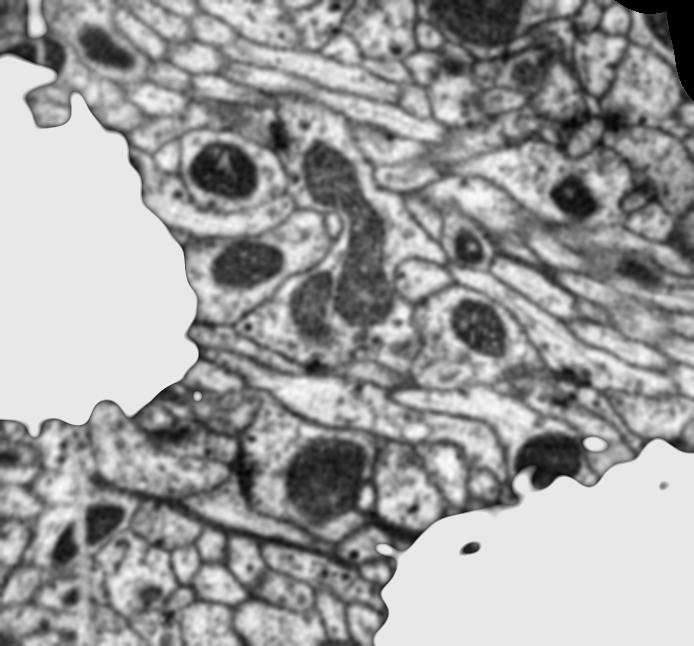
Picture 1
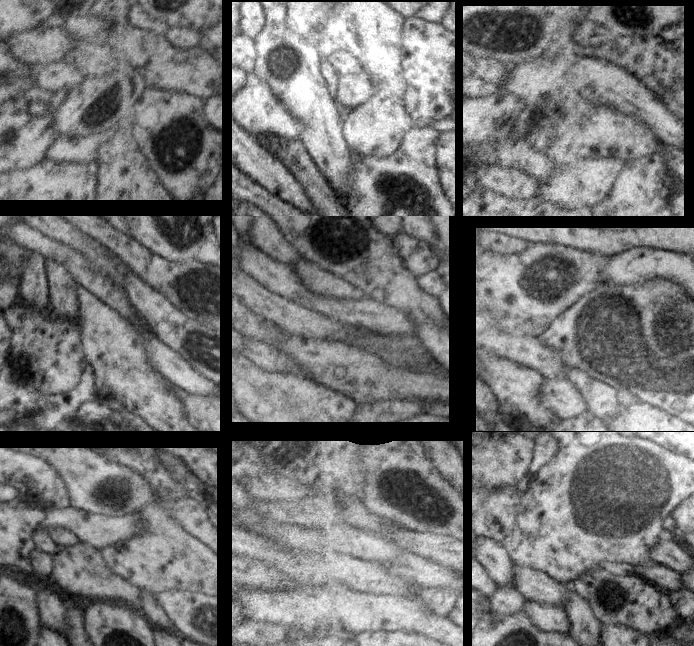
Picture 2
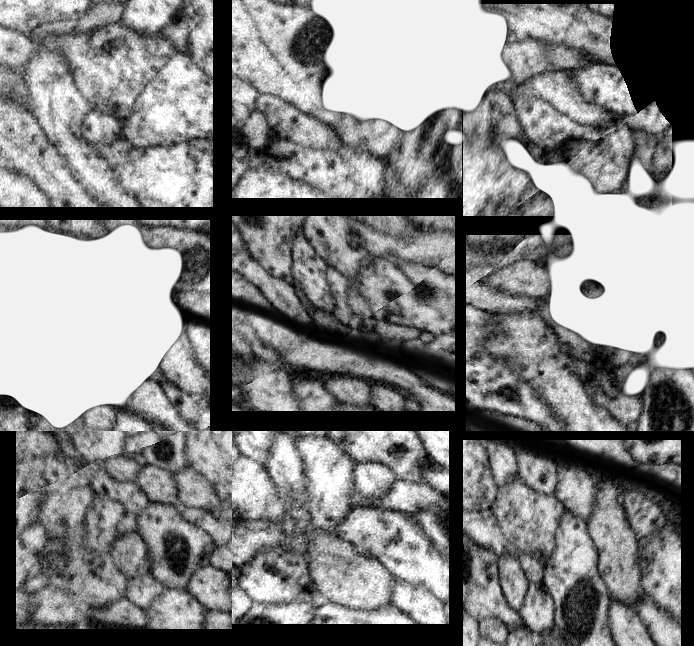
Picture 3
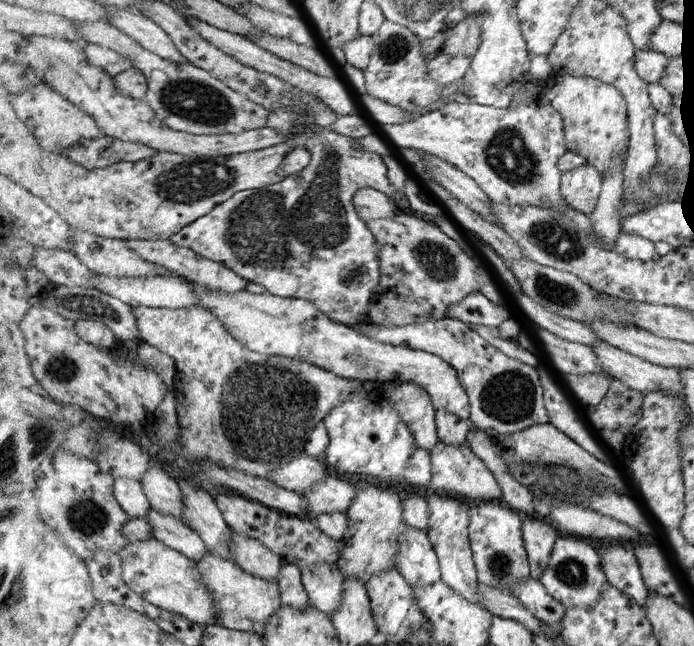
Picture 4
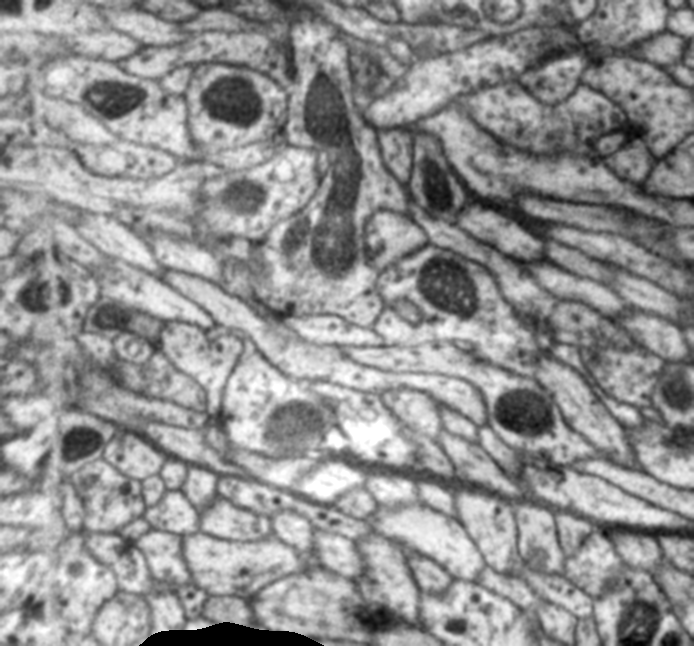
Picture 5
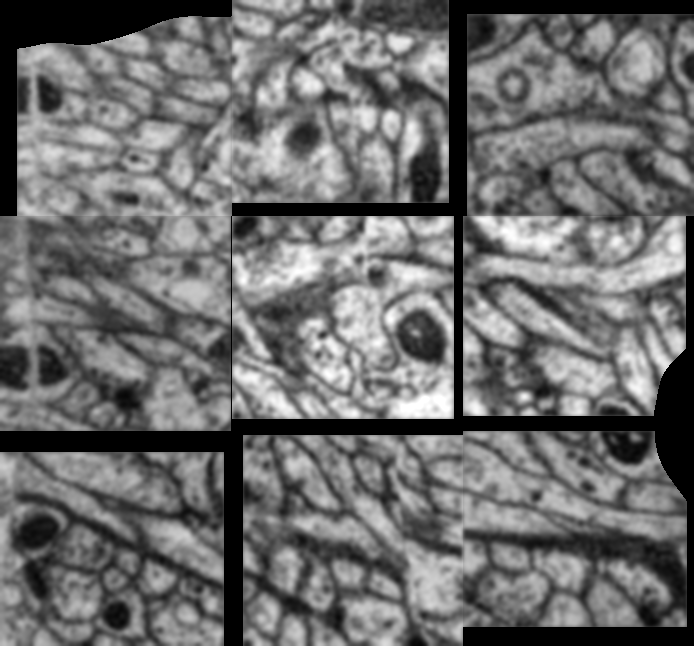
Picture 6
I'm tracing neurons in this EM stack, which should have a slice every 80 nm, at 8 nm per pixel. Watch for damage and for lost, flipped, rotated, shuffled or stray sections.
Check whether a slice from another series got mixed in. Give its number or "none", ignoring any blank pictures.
none

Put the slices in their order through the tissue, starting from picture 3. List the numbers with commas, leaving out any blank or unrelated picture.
3, 6, 5, 1, 4, 2

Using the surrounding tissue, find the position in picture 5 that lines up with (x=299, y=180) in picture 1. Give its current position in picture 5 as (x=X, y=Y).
(x=299, y=115)

